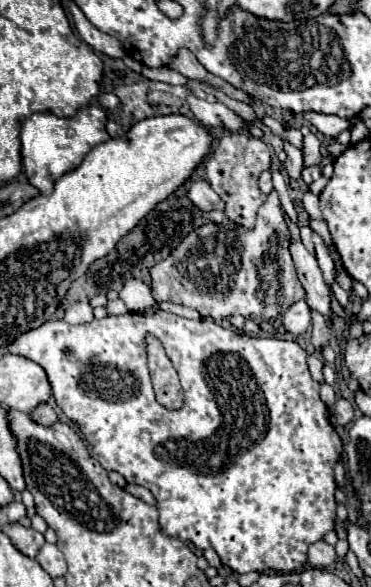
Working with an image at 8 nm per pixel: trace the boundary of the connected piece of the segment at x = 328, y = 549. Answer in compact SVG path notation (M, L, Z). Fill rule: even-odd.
M317 541L309 547L307 561L309 561L309 565L313 565L317 569L327 569L335 561L335 547L325 541Z

